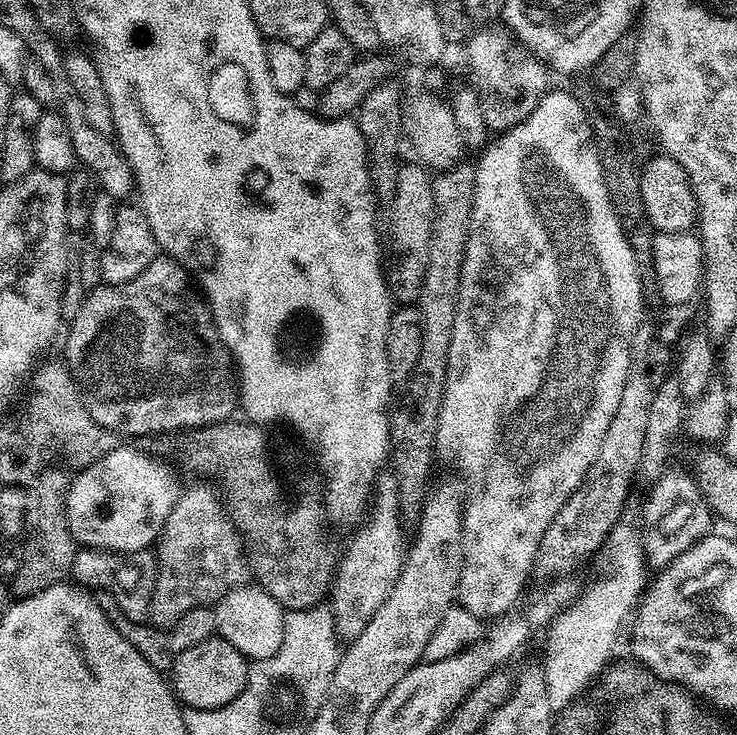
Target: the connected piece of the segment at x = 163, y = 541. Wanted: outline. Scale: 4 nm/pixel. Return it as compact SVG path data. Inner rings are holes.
M196 483L200 484L181 491L174 510L170 510L170 518L166 518L162 526L160 539L154 545L156 581L148 611L148 620L154 628L172 628L180 621L182 614L190 614L190 610L195 608L215 606L228 591L243 585L250 576L246 545L227 513L224 500L204 485L207 483Z

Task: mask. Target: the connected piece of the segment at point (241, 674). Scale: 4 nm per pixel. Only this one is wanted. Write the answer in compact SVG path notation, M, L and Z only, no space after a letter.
M217 634L198 642L198 646L190 646L190 650L182 650L170 670L170 683L176 699L185 709L210 710L238 698L240 691L248 687L249 671L250 664L244 655Z

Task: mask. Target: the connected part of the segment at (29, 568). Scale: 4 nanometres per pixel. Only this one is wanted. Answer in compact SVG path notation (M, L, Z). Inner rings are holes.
M56 467L45 468L43 474L26 491L26 518L18 574L10 577L10 592L16 598L42 594L42 590L50 590L50 586L65 583L74 566L78 545L70 534L66 510L70 476L63 467Z

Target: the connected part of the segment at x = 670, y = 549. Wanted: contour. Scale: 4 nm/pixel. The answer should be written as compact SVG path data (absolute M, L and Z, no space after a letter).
M669 467L667 470L655 477L652 493L648 496L648 501L644 504L644 536L642 532L642 547L644 550L644 558L652 570L665 568L670 561L678 558L678 554L682 554L686 550L690 550L690 546L694 546L702 537L709 535L713 531L712 520L714 521L714 513L708 507L708 502L699 490L696 478L691 471L683 472L680 468Z

